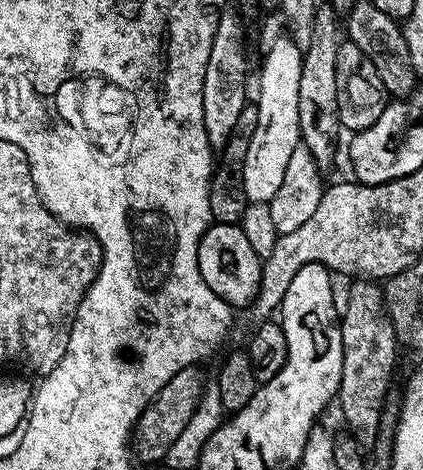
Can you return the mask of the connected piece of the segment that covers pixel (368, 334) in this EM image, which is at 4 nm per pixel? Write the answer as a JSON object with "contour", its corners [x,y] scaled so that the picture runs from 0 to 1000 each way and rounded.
{"contour":[[[875,594],[835,598],[842,600],[823,619],[801,685],[809,772],[797,849],[809,862],[830,923],[844,932],[856,953],[875,955],[894,930],[898,883],[927,823],[922,815],[943,736],[924,679],[915,670],[910,617]]]}

